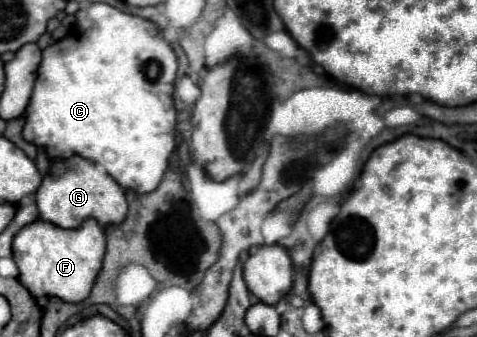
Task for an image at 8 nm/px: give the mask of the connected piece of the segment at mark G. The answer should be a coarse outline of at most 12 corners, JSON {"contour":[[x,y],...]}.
{"contour":[[81,157],[55,161],[39,219],[79,229],[127,215],[123,189]]}

